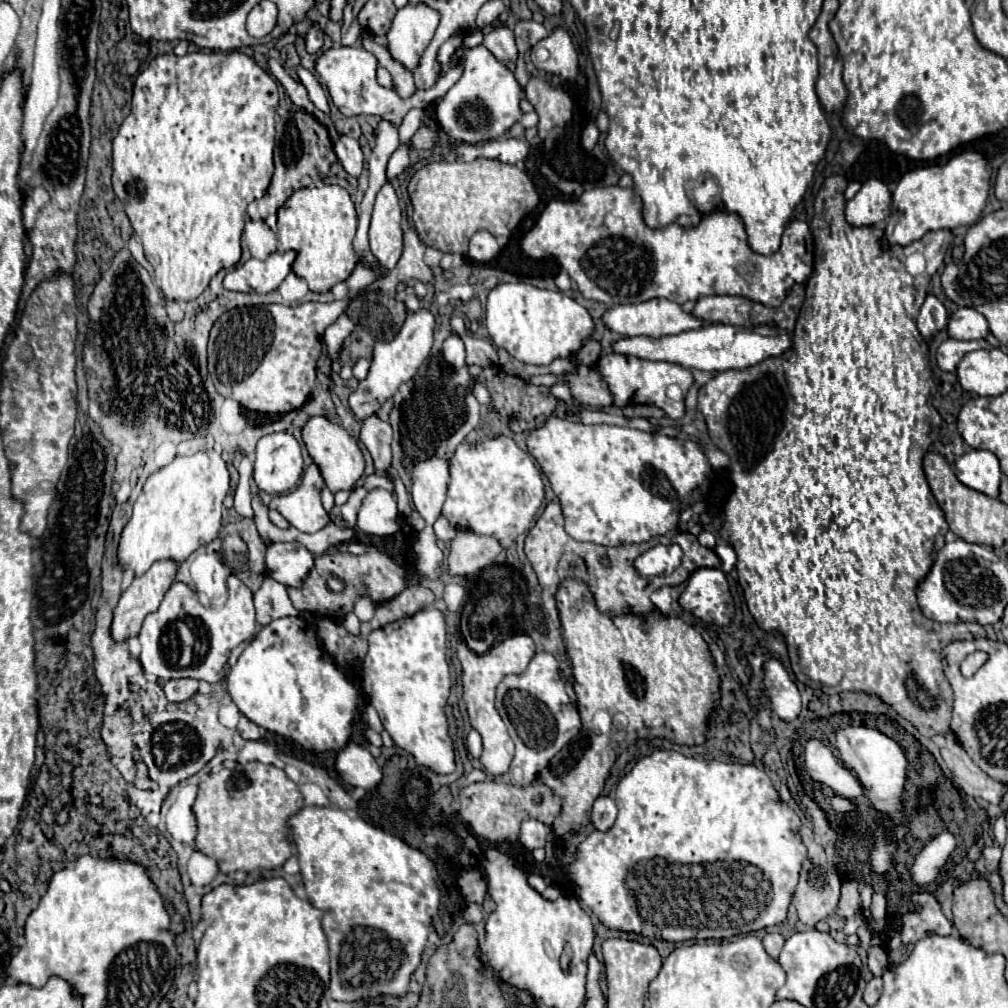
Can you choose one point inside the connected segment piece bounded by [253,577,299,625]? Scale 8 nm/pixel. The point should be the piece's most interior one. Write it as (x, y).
(271, 601)

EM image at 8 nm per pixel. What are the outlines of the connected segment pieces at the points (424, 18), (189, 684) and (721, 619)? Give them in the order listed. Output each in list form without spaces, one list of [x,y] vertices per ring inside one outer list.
[[[405,5],[397,11],[395,21],[387,33],[387,49],[395,61],[407,71],[419,65],[419,59],[437,29],[439,13],[427,5]]]
[[[171,679],[163,687],[167,699],[173,701],[173,703],[187,701],[189,697],[193,697],[197,693],[197,689],[199,689],[199,681],[197,679]]]
[[[697,569],[691,573],[679,603],[695,617],[725,625],[733,617],[733,599],[721,569]]]

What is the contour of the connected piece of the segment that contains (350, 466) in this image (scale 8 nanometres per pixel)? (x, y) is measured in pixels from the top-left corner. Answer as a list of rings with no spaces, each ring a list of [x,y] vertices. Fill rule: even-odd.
[[[313,417],[313,419],[309,419],[305,423],[303,431],[301,431],[301,437],[303,437],[303,443],[307,447],[309,457],[319,467],[319,471],[321,471],[329,491],[333,495],[337,491],[353,491],[355,483],[359,481],[359,477],[363,475],[363,469],[365,469],[363,453],[359,449],[357,441],[339,423],[333,423],[327,417]]]

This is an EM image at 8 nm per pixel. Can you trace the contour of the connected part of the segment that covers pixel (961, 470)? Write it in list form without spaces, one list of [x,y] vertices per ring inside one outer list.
[[[967,449],[961,457],[955,459],[955,475],[963,485],[989,497],[997,497],[1001,469],[997,457],[991,451]]]

